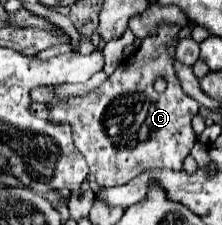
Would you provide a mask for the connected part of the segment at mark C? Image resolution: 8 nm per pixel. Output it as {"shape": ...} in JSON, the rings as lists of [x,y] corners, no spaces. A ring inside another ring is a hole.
{"shape":[[[162,24],[160,28],[158,28],[158,32],[156,34],[152,34],[152,36],[148,36],[148,38],[144,38],[142,40],[142,46],[138,48],[138,52],[130,58],[130,60],[124,60],[120,66],[118,66],[118,70],[106,80],[106,82],[102,82],[94,92],[90,92],[88,96],[76,96],[76,98],[66,98],[66,100],[54,100],[54,102],[50,102],[48,106],[50,106],[50,122],[56,122],[56,124],[70,124],[70,128],[72,128],[72,138],[74,138],[74,144],[76,144],[76,148],[84,154],[84,158],[86,158],[86,162],[88,162],[88,168],[90,168],[90,174],[94,176],[94,180],[98,182],[98,186],[120,186],[120,184],[126,184],[128,180],[132,180],[134,176],[138,176],[138,172],[144,172],[144,170],[150,170],[150,168],[170,168],[170,170],[182,170],[182,162],[184,162],[184,158],[190,154],[190,148],[192,148],[192,144],[196,142],[196,136],[194,136],[194,132],[192,132],[192,118],[198,114],[198,102],[196,100],[192,100],[190,96],[186,96],[184,94],[184,90],[180,88],[180,82],[178,82],[178,78],[174,76],[174,68],[172,68],[172,60],[174,60],[174,46],[176,46],[176,34],[178,34],[178,26],[166,26],[166,24]],[[158,76],[164,76],[166,80],[168,80],[168,86],[166,86],[166,90],[160,94],[160,92],[156,92],[154,90],[154,80],[158,78]]]}

